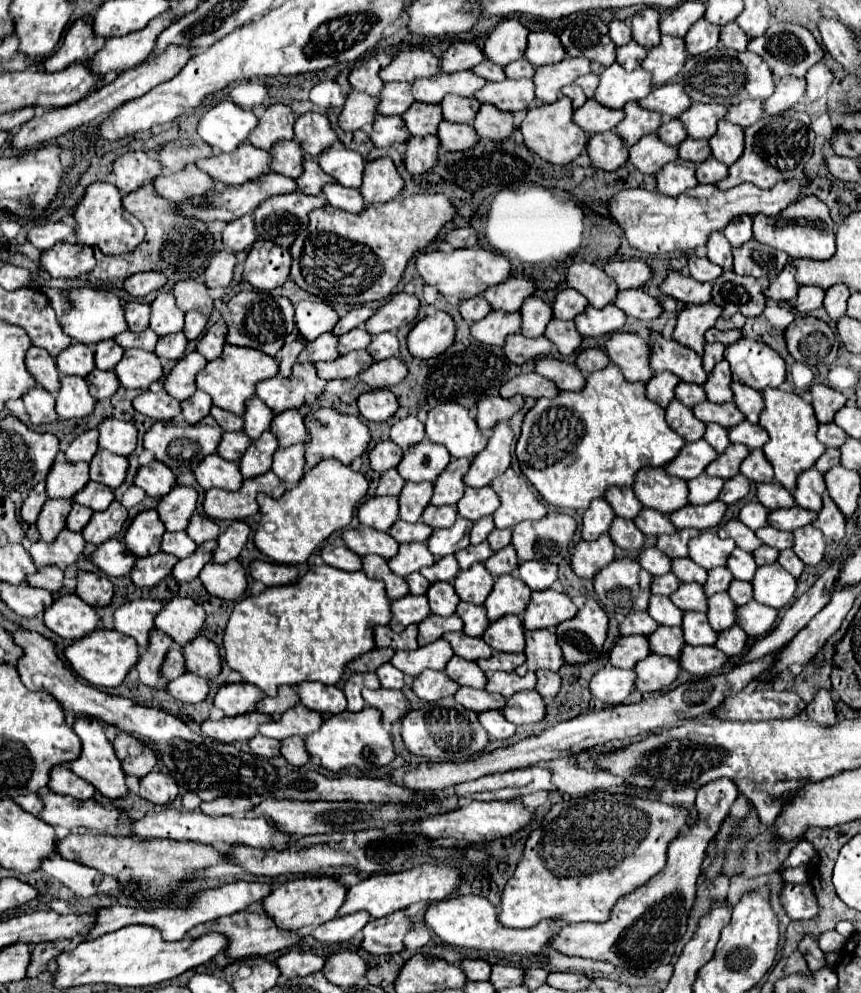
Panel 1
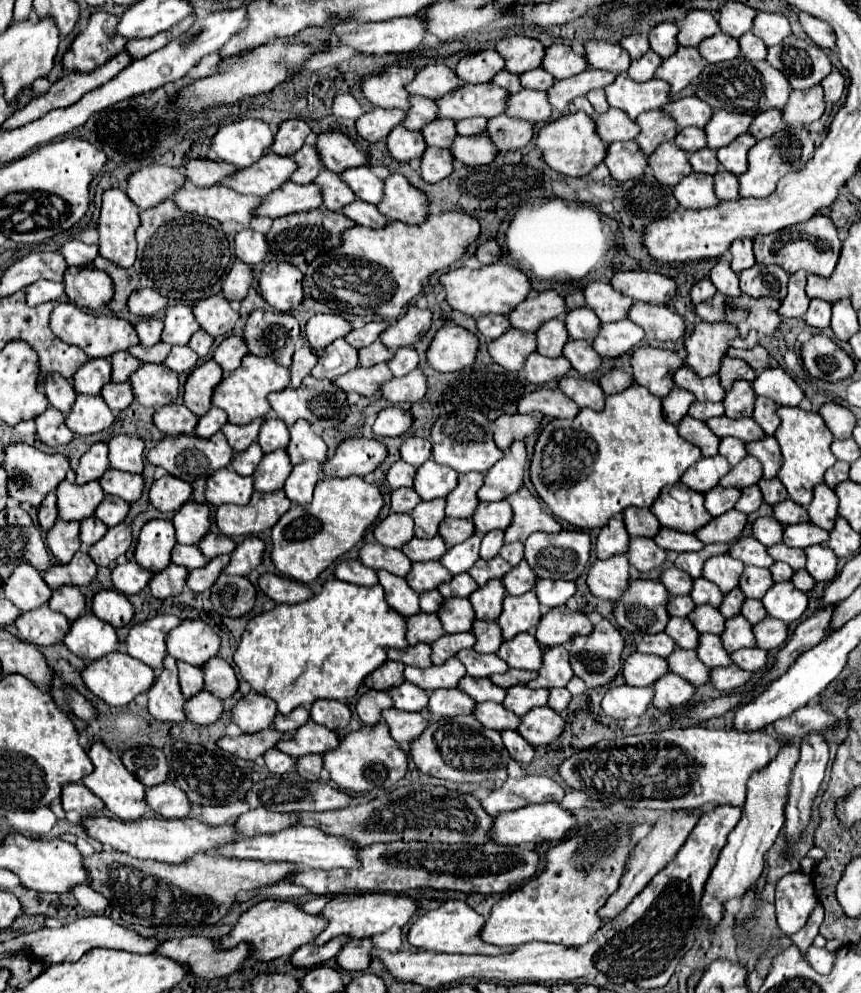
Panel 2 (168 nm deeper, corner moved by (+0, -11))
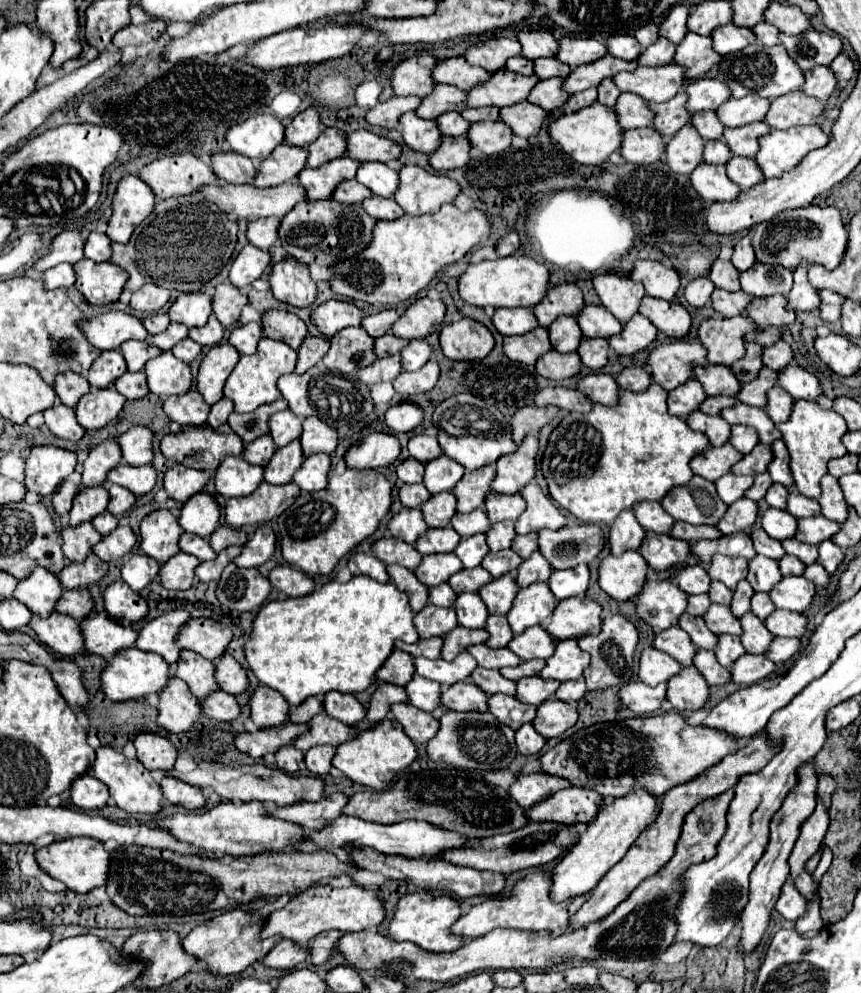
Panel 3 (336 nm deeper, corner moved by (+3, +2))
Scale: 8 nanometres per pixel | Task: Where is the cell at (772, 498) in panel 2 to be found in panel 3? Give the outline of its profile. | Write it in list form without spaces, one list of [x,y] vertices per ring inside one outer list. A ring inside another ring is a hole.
[[[772,484],[768,488],[768,494],[766,494],[766,502],[774,508],[780,508],[784,510],[786,508],[786,496],[788,496],[788,490],[786,486],[780,486],[780,484]]]

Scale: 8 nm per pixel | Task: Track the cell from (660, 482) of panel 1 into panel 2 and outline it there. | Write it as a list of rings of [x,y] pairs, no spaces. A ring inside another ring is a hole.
[[[680,483],[663,488],[651,511],[663,527],[683,533],[695,533],[713,519],[703,505],[703,495],[683,483],[681,488]]]

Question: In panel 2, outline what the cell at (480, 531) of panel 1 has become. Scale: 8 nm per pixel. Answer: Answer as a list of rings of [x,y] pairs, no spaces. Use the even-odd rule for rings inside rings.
[[[489,531],[481,541],[481,559],[493,559],[503,547],[503,531]]]

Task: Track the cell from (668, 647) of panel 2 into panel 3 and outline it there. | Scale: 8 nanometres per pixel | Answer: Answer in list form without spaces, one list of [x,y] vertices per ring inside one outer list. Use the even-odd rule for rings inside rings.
[[[672,626],[668,630],[656,632],[654,640],[652,640],[652,648],[662,650],[666,654],[670,654],[672,658],[676,658],[682,666],[690,666],[692,664],[692,656],[696,652],[694,644],[690,642],[688,634],[680,628],[680,626]]]

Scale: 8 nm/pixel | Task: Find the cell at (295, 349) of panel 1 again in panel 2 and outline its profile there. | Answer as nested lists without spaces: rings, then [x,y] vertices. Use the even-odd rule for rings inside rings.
[[[301,345],[295,355],[293,355],[293,363],[291,363],[291,387],[299,387],[301,381],[311,373],[311,369],[317,365],[317,353],[307,347]]]

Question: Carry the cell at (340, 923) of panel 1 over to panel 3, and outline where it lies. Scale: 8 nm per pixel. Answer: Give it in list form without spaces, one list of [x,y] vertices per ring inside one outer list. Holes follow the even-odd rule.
[[[280,940],[264,958],[264,964],[268,968],[276,970],[292,970],[308,960],[308,948],[296,946],[296,942]]]

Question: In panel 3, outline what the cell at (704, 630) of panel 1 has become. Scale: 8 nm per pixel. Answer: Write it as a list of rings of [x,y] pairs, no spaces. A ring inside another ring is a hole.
[[[718,634],[718,644],[716,644],[716,660],[724,666],[730,668],[730,664],[744,654],[744,648],[738,640],[738,636],[728,636],[728,634]]]

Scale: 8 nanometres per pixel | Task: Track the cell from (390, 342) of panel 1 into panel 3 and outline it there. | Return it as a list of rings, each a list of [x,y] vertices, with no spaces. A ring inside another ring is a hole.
[[[424,338],[418,340],[410,340],[408,346],[404,346],[404,350],[400,352],[402,356],[402,368],[404,370],[418,370],[428,358],[430,358],[430,346]]]

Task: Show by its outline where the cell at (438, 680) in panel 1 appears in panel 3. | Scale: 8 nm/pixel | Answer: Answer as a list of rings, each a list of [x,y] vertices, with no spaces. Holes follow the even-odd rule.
[[[458,682],[456,686],[450,686],[446,690],[442,690],[442,706],[446,706],[448,710],[480,710],[486,712],[486,700],[488,694],[482,692],[476,684],[472,682]]]

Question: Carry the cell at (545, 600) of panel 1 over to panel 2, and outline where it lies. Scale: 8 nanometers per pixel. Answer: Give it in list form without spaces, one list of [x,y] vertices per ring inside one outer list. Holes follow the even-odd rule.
[[[555,607],[539,621],[535,637],[543,647],[553,647],[563,645],[579,635],[591,635],[591,631],[593,623],[585,613],[569,607]]]

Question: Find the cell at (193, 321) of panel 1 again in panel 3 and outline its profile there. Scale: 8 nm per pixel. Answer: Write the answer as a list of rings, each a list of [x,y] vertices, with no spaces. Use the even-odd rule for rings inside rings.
[[[210,316],[208,322],[200,328],[190,328],[190,334],[188,334],[194,342],[202,344],[202,346],[216,346],[222,338],[224,338],[224,326],[216,320],[216,316]]]

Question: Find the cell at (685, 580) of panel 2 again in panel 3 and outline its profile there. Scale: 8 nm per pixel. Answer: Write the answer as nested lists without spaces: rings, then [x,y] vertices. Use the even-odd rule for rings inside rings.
[[[686,564],[676,568],[676,584],[686,594],[704,594],[710,588],[710,576],[700,564]]]

